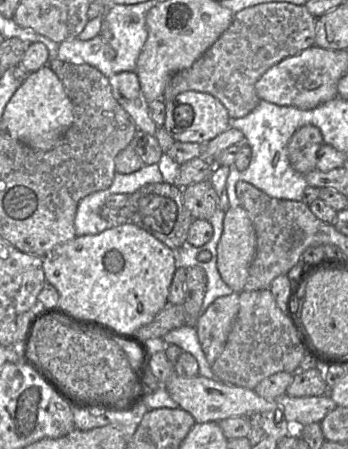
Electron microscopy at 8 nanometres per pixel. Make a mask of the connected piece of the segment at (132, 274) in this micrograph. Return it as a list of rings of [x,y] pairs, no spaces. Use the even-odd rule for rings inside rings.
[[[127,223],[56,246],[43,257],[43,270],[46,282],[59,293],[55,307],[76,318],[97,320],[118,331],[134,333],[168,303],[176,266],[172,249]]]

